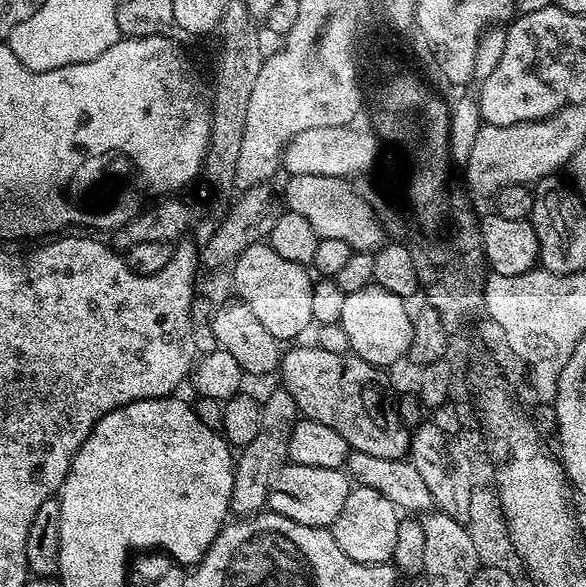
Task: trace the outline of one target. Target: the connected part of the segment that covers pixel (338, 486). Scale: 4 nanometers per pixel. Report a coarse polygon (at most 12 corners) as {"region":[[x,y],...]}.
{"region":[[288,462],[267,507],[328,528],[346,506],[347,471]]}

